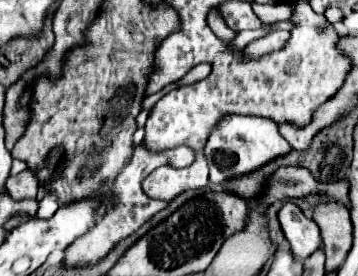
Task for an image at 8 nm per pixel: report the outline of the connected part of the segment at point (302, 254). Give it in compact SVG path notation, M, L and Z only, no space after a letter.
M286 202L278 212L278 218L286 240L290 242L290 254L296 260L306 260L322 246L316 222L308 220L294 202Z

